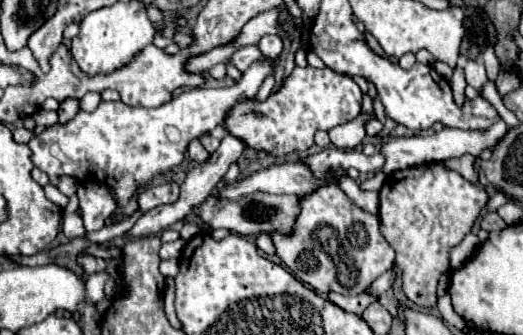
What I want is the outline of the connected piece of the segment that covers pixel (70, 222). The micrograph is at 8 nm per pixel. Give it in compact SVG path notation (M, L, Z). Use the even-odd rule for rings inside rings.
M73 195L69 199L69 205L65 207L65 217L63 217L63 233L69 237L69 239L75 239L75 237L83 237L85 235L85 227L83 227L83 221L81 217L75 213L77 211L77 195Z

